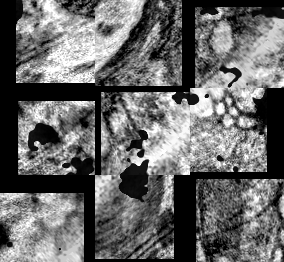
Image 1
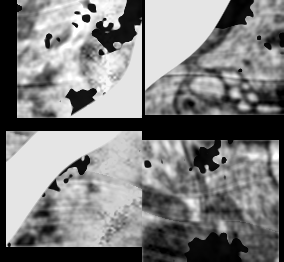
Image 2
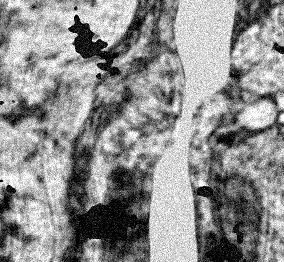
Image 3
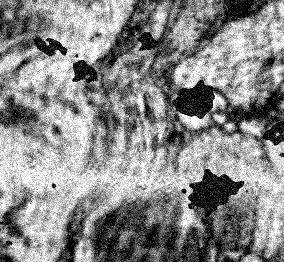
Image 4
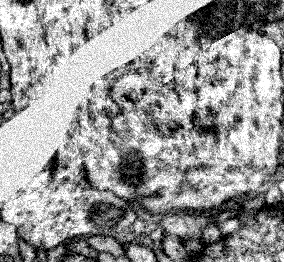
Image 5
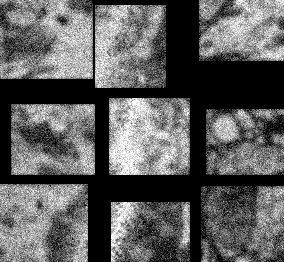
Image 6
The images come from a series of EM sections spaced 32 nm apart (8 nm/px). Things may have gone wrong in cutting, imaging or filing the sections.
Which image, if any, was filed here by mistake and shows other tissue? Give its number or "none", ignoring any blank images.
5

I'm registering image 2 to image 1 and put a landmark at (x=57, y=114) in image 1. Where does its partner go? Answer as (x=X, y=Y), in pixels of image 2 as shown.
(x=29, y=75)

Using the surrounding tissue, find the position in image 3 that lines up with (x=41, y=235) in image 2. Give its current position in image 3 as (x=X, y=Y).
(x=13, y=232)

